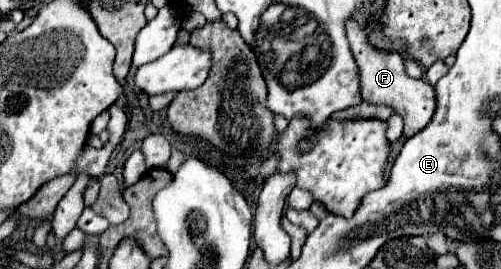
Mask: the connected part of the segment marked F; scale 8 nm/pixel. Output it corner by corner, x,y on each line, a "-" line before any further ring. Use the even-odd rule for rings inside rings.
347,19
345,23
345,33
347,39
351,43
351,51
353,57
359,65
359,73
361,73
361,97
369,103
377,103
377,105
389,105
395,107
397,113
405,119
405,137
413,137
415,133
419,133
429,121
431,115
435,113
435,91
433,87
423,81
423,79
411,79
405,73
405,61
397,51
381,51
375,49
369,41
367,41
367,33
361,29
361,25
355,19

